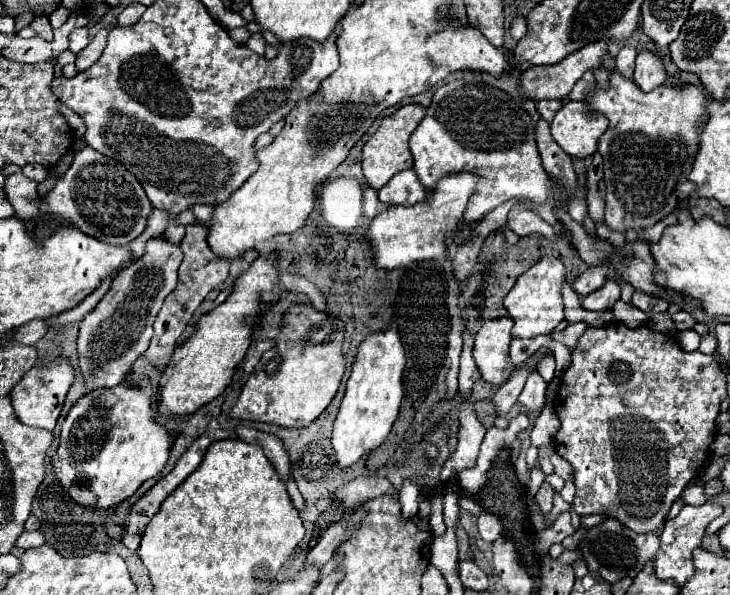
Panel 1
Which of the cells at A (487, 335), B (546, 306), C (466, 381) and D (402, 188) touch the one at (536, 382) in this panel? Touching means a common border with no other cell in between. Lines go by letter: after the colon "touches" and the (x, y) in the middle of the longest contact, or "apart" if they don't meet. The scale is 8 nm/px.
A: apart
B: apart
C: apart
D: apart

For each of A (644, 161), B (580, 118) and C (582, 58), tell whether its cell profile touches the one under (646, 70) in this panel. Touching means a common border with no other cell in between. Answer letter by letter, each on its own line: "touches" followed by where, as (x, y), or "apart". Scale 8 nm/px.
A: touches (645, 91)
B: apart
C: apart

